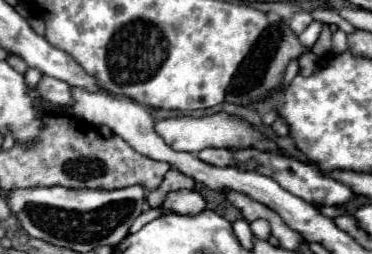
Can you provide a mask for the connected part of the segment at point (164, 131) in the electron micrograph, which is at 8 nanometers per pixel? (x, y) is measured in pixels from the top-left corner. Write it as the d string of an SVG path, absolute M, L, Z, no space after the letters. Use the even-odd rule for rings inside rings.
M215 113L215 115L207 115L207 117L199 117L199 119L195 119L195 117L163 119L163 121L155 123L155 131L175 151L197 153L197 151L207 149L207 147L237 147L237 145L253 145L253 147L259 147L259 149L277 151L277 147L273 143L269 143L261 133L253 131L251 125L247 125L245 121L241 121L237 117L231 117L227 113Z

